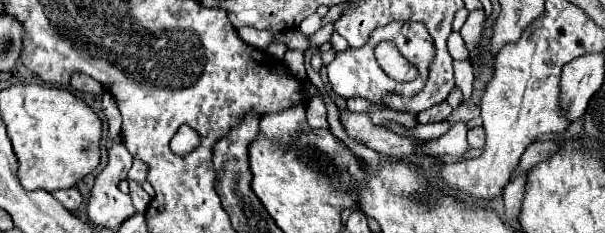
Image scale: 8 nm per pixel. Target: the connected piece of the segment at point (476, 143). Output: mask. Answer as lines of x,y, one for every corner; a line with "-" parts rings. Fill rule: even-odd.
471,128
467,138
469,138
469,146
471,148
483,148
483,144
485,144
485,132
483,132
483,128

